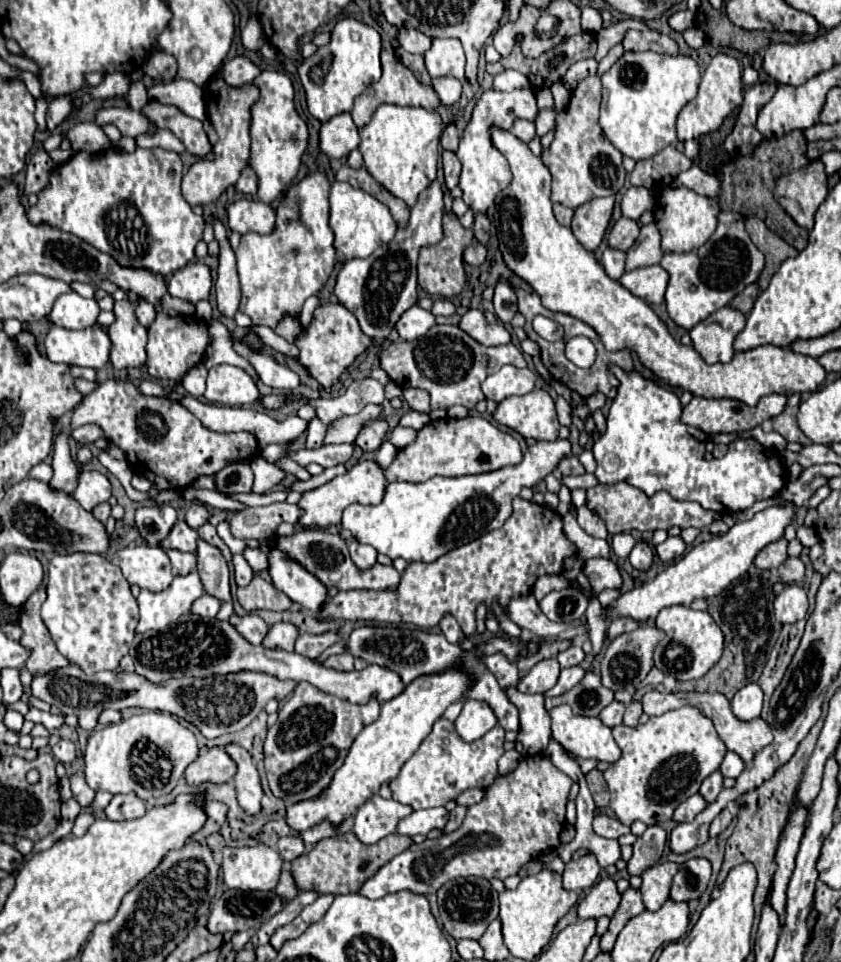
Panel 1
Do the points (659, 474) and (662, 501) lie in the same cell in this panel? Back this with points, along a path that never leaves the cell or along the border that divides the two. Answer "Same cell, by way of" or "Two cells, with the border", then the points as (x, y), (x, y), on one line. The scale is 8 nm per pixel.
Two cells, with the border (621, 482), (625, 481), (638, 489), (642, 489), (646, 495), (651, 496), (661, 490), (668, 491), (678, 501), (693, 501), (700, 503), (702, 507)

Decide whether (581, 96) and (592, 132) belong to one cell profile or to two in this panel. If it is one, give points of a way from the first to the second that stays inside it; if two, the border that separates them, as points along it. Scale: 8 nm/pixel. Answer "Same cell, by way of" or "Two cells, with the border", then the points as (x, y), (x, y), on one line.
Same cell, by way of (585, 115)

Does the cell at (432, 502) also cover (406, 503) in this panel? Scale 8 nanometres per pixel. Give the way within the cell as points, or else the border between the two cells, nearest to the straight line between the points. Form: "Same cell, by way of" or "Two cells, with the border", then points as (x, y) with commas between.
Same cell, by way of (419, 499)

